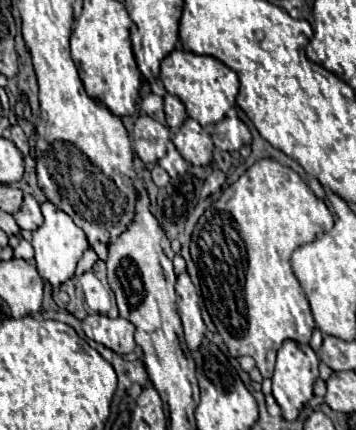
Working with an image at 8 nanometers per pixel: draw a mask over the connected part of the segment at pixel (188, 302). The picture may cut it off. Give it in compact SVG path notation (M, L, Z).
M182 272L178 276L176 282L176 306L178 306L178 314L182 318L182 326L184 326L184 334L186 334L186 344L190 350L196 350L204 338L206 326L202 322L200 309L201 296L198 289L192 284L188 272Z

